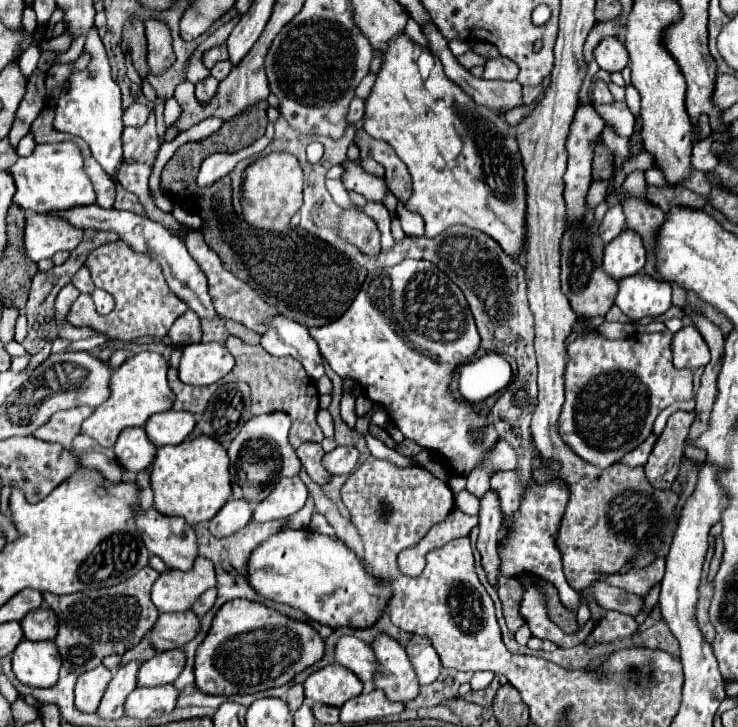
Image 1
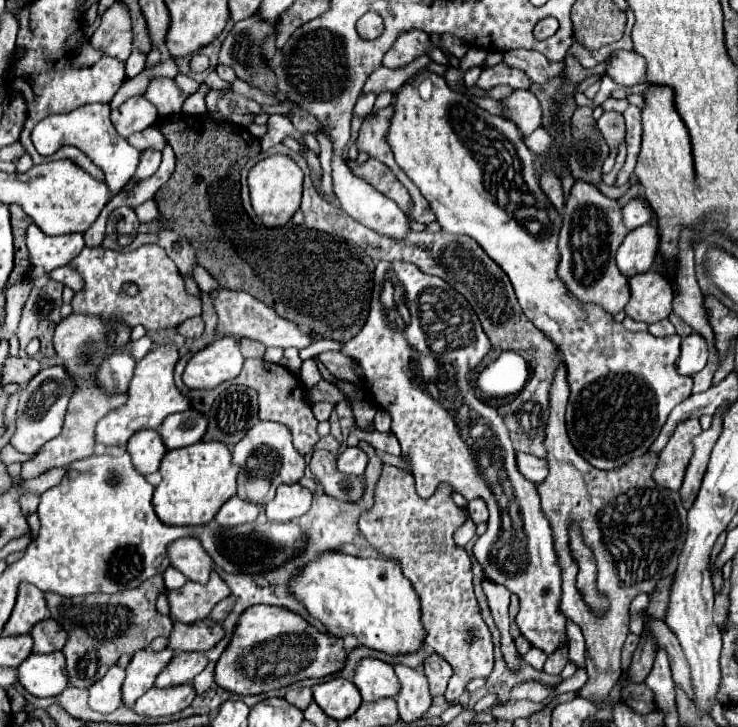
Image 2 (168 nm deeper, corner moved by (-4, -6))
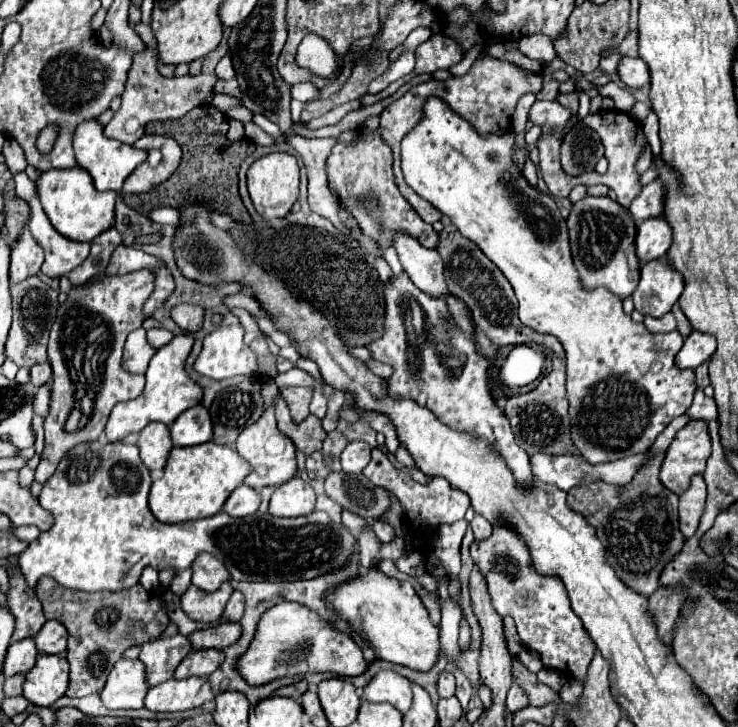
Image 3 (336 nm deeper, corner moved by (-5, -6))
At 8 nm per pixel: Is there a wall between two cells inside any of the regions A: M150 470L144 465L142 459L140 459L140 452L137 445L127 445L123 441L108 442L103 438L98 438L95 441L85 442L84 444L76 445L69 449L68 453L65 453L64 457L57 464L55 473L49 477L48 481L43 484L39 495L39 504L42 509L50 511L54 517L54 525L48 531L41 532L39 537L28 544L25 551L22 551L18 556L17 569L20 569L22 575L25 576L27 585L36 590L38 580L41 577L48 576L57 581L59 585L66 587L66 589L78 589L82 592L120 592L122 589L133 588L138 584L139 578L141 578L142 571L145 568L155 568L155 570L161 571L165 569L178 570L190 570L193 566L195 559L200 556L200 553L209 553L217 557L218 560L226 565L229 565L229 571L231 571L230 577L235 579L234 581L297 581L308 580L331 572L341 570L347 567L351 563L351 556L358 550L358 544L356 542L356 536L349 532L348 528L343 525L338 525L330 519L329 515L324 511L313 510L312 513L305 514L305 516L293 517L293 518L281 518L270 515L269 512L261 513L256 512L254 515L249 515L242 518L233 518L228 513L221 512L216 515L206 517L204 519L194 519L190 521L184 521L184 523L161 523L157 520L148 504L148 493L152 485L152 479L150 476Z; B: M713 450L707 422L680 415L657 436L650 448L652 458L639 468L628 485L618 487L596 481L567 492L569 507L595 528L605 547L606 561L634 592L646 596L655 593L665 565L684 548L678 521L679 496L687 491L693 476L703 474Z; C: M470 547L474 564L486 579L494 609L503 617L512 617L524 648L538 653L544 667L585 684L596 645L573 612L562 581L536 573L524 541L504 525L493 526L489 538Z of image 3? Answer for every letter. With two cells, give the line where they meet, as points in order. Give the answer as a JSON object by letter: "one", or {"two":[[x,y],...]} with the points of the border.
{"A":"one","B":{"two":[[691,420],[674,435],[666,448],[659,467],[660,482],[678,496]]},"C":"one"}

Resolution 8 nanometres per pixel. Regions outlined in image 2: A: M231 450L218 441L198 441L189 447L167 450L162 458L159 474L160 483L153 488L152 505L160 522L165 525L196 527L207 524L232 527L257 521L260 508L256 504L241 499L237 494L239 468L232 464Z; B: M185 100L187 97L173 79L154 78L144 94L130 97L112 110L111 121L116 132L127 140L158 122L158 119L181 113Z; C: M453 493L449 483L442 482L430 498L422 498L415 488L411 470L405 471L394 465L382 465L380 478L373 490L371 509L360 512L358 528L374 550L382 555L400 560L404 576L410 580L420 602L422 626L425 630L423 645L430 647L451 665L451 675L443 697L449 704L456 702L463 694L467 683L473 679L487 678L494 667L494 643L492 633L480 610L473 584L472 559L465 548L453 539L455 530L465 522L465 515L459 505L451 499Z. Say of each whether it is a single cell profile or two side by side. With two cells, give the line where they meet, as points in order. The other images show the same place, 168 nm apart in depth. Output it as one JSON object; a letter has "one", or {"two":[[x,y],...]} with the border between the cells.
{"A":{"two":[[236,493],[215,513],[212,519],[213,522]]},"B":{"two":[[144,94],[155,107],[158,118]]},"C":"one"}

